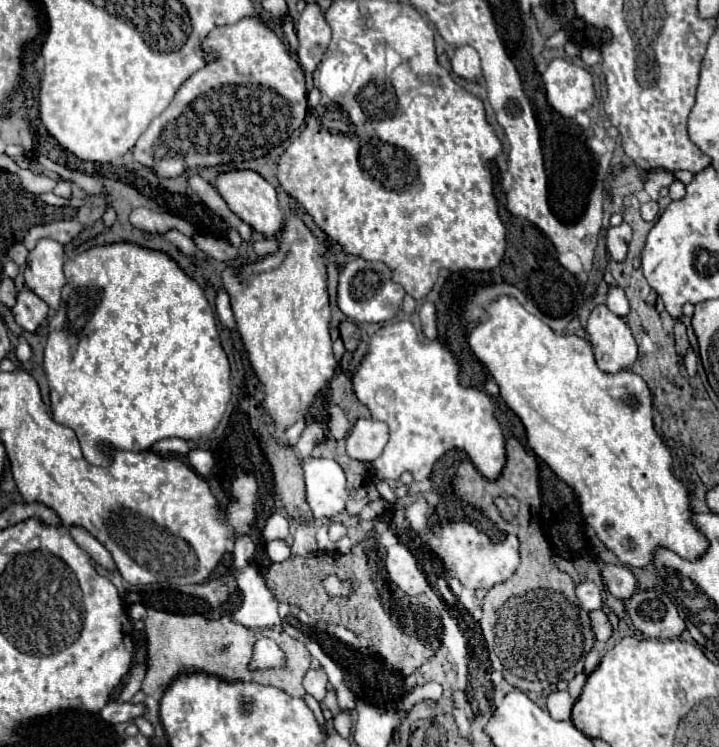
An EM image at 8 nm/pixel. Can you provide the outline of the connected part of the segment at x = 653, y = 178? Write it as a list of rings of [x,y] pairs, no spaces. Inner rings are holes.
[[[654,168],[654,170],[648,170],[646,178],[648,178],[648,182],[644,184],[646,192],[650,194],[652,200],[658,201],[660,190],[665,186],[669,186],[674,181],[674,174],[668,172],[668,170],[664,170],[664,168]]]

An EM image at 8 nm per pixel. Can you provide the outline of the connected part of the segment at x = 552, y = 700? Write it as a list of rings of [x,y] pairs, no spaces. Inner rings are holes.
[[[554,692],[548,696],[546,706],[554,720],[570,720],[574,698],[568,692]]]

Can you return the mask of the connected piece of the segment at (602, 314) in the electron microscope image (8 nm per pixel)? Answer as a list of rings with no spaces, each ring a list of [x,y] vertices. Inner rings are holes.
[[[600,304],[592,310],[586,332],[594,344],[596,362],[602,370],[618,372],[636,360],[638,346],[628,322],[622,316],[610,312],[606,304]]]

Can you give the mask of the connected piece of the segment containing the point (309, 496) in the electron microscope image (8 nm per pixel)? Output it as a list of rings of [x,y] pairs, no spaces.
[[[308,456],[302,462],[306,480],[306,500],[314,518],[330,518],[344,510],[348,500],[346,474],[342,466],[332,458]]]

